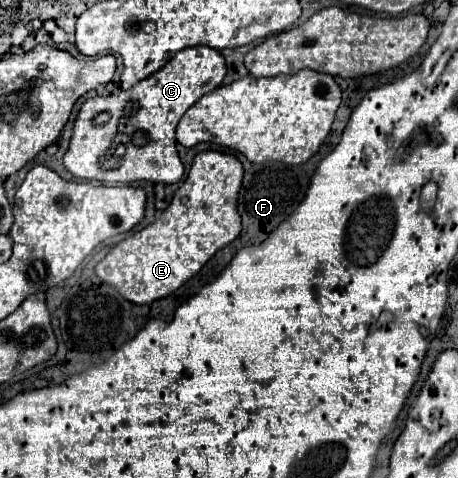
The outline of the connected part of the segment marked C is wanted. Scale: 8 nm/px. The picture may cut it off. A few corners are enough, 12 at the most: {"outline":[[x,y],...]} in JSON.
{"outline":[[192,46],[130,90],[86,100],[64,154],[76,178],[178,182],[174,130],[218,88]]}

